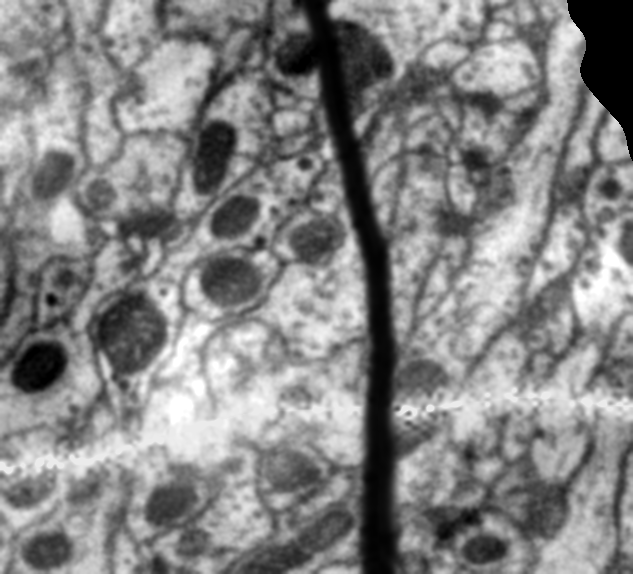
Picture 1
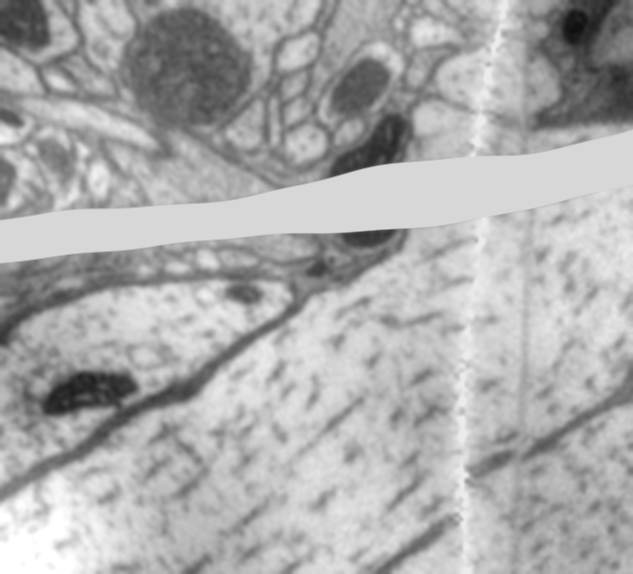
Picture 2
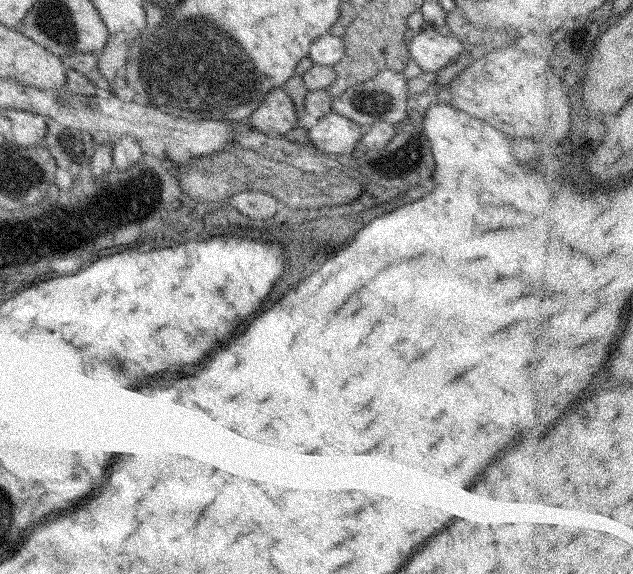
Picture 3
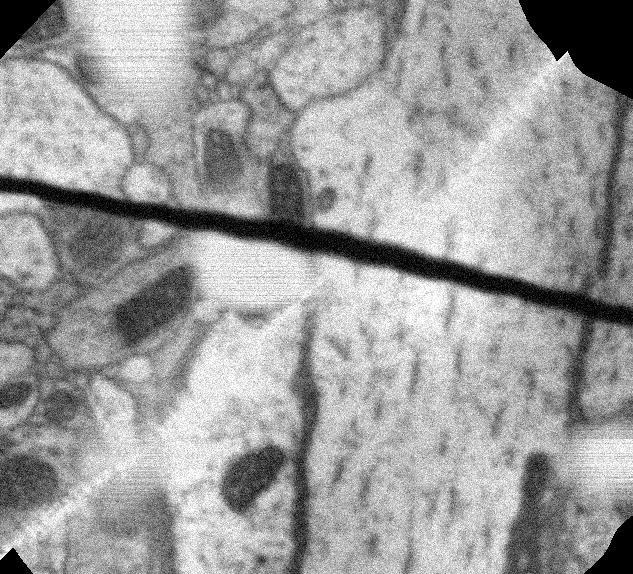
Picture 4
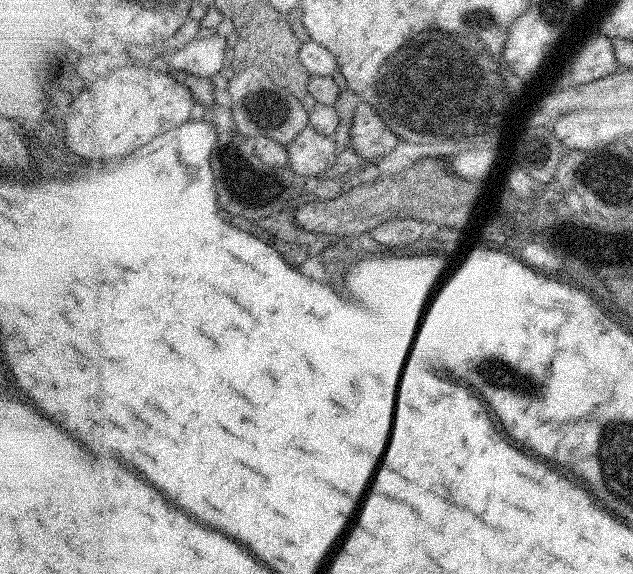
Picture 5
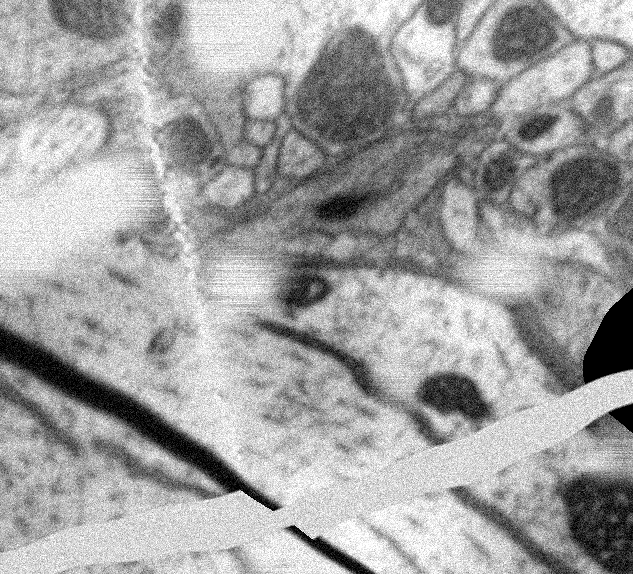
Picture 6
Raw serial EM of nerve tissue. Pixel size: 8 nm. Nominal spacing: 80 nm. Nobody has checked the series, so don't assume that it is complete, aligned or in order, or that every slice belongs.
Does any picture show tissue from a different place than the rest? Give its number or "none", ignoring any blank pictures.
1

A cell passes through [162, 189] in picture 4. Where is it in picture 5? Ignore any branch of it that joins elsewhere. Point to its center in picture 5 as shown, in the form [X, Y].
[312, 59]

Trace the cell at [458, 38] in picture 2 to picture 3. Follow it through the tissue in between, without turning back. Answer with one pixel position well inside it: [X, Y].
[434, 53]

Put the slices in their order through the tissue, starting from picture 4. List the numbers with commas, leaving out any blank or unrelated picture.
4, 6, 2, 5, 3

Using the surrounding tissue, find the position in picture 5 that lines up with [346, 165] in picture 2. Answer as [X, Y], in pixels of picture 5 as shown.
[271, 184]

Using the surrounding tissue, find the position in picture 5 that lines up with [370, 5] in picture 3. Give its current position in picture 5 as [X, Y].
[271, 5]

